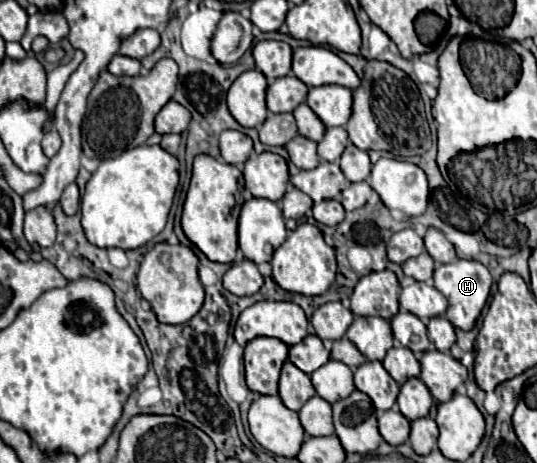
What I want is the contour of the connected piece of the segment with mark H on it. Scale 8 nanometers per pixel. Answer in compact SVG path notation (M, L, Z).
M457 256L457 260L451 264L437 264L433 280L435 280L435 288L449 300L449 308L445 312L447 320L455 328L471 330L475 326L475 320L479 318L487 298L489 298L489 288L491 288L489 270L475 260L464 260Z

